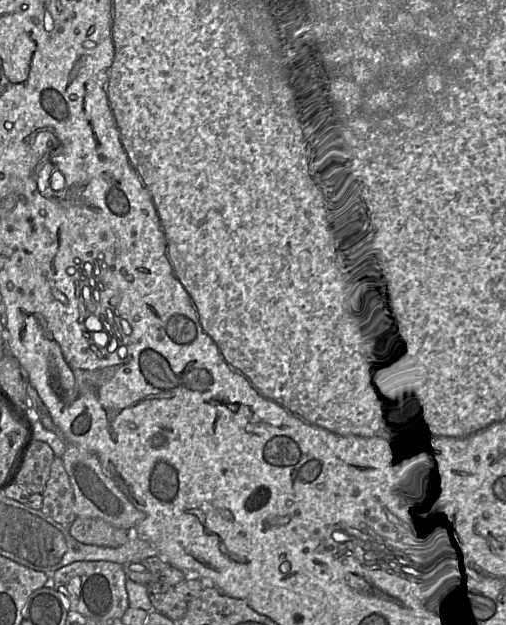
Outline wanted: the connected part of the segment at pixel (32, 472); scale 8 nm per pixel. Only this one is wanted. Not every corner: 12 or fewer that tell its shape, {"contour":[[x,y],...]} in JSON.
{"contour":[[34,440],[16,483],[30,494],[42,494],[54,452]]}

